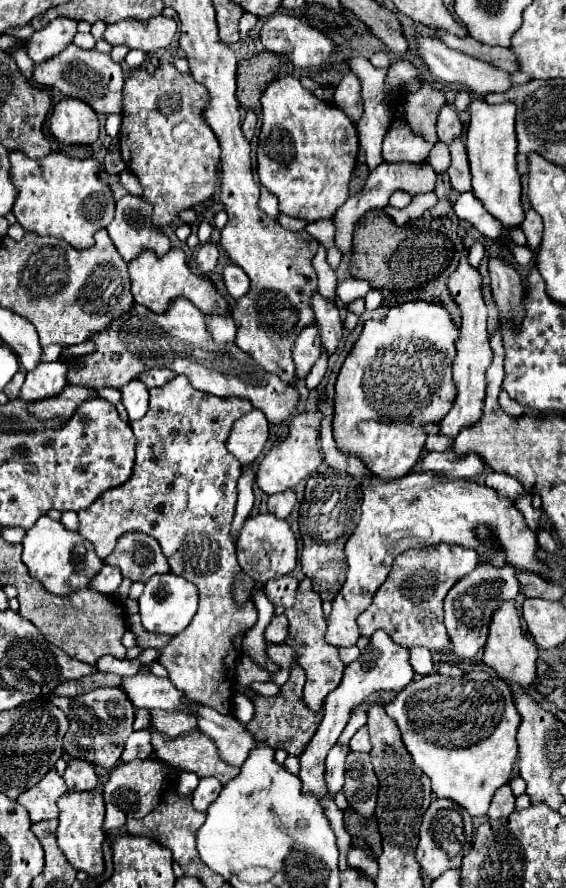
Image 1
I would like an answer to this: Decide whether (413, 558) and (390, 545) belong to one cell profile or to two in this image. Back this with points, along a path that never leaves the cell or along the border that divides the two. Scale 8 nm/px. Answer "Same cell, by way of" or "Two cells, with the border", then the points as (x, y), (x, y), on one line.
Two cells, with the border (373, 598), (376, 591), (386, 582), (392, 570), (394, 559), (400, 553), (411, 548), (441, 545), (442, 543), (467, 548)

